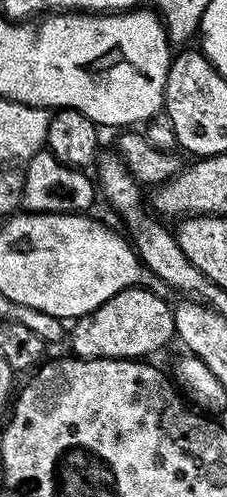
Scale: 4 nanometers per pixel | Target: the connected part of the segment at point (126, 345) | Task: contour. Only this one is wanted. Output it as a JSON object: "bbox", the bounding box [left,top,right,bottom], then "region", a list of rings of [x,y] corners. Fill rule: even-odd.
{"bbox":[71,287,174,359],"region":[[[134,287],[115,294],[94,313],[76,318],[71,325],[73,349],[77,357],[116,357],[118,359],[145,359],[156,349],[174,340],[173,310],[157,293]]]}

